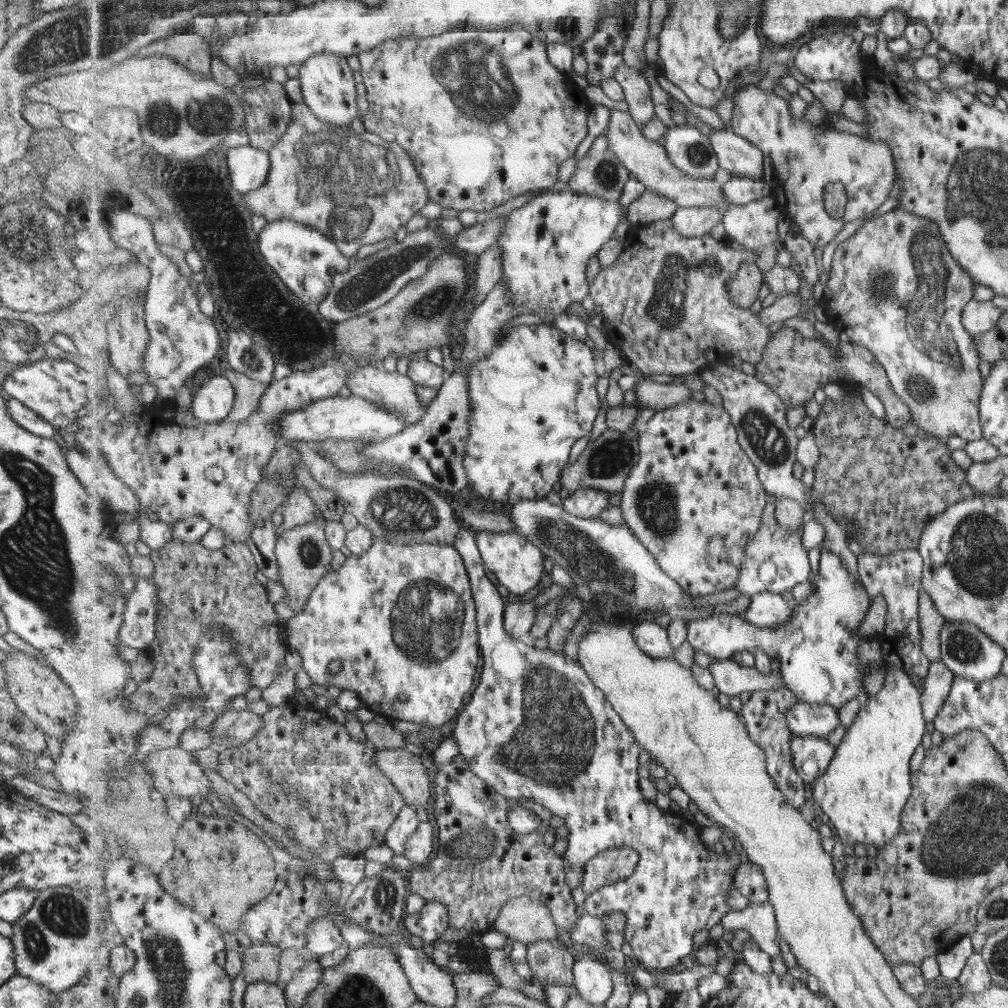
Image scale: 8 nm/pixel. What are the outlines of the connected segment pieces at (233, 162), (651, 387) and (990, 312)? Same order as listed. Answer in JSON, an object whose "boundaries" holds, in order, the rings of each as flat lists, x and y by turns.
{"boundaries":[[[247,144,229,147,226,164,235,190,245,194,256,191,267,182,272,160,269,151]],[[645,379,636,383,636,398,641,409,652,408,655,411,662,411,676,407,685,399,691,399,691,390,678,381,661,384]],[[971,299,960,312,960,323,968,333,983,335,996,326,1003,314,1005,312,993,306,991,301,977,302]]]}

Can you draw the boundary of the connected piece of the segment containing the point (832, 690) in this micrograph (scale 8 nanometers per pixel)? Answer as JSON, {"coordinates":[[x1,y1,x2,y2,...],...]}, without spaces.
{"coordinates":[[823,549,819,556,819,572,813,575,811,596,799,607,794,607,792,620,779,628,763,628,751,624,735,614,721,613,705,618,693,619,688,622,688,641,694,649,701,650,713,659,731,659,738,652,749,651,754,653,763,649,771,658,779,660,780,672,784,676,785,686,791,689,799,702,807,704,829,704,833,708,844,708,853,698,866,697,858,657,860,640,865,637,855,636,855,630,863,624,869,608,871,597,861,580,855,581,852,575,844,570,844,564,839,556,830,549]]}

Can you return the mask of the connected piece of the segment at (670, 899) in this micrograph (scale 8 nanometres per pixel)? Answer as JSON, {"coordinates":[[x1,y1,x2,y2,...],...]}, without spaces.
{"coordinates":[[461,524,460,531,456,536,454,547,460,552,461,557,465,560,469,577,473,583,473,596,477,603,477,622,478,631,481,633,481,650,484,659,482,665,482,673,480,674,480,681,478,683,477,692,473,693,469,704,462,710,461,716,457,717,452,736,455,737,457,744,460,746,460,753,465,756,468,763,472,767,472,771,480,776,489,786,501,793,503,796,512,799,527,798,536,803,541,804,543,807,548,808,553,814,565,820,565,826,569,829,567,851,564,855,566,862,566,876,571,888,577,888,582,884,582,874,584,873,584,864,590,861,593,857,600,855,602,852,609,849,628,848,630,851,637,855,636,869,631,876,624,879,619,879,616,883,602,886,599,890,592,892,586,898,585,908,586,913,591,914,597,919,603,919,611,912,624,913,626,916,626,926,624,930,624,940,631,946,632,952,642,962,642,965,648,970,672,970,677,965,683,965,689,954,693,952,693,936,695,932,700,930,711,930,716,924,721,924,721,919,725,918,727,912,731,912,731,905,729,905,730,890,736,887,736,872,740,867,739,857,731,856,728,852,717,853,712,848,709,848,703,840,701,840,701,828,696,825,688,815,676,815,671,810,661,810,655,802,645,798,640,787,640,766,639,766,639,752,641,747,633,734,633,731,625,724,608,698,605,696,600,688,593,682,592,677,583,668,580,661,575,658,571,660,564,655,561,651,558,653,551,649,537,649,533,644,521,643,520,639,513,638,505,628,504,612,506,609,506,602,503,596,499,594,495,579,492,578,484,564,484,558,481,555,480,548,476,541,474,531,465,524]]}

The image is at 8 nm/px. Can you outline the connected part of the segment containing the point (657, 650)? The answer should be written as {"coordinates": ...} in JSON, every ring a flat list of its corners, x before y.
{"coordinates":[[646,619,634,627,636,643,653,658,667,658,675,653,672,647,668,629,655,623,654,620]]}

